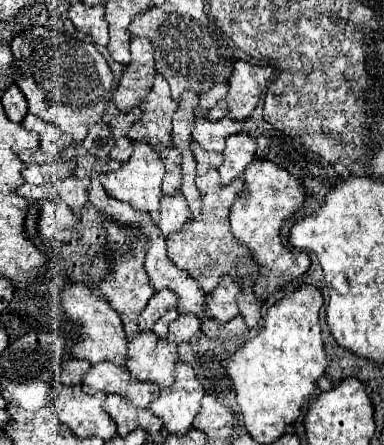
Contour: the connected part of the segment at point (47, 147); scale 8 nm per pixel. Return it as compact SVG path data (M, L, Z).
M26 114L24 118L24 128L34 130L40 136L40 146L36 150L22 150L18 158L26 164L30 162L54 162L60 152L72 142L70 136L66 136L58 126L52 126L50 122L44 122L36 118L34 114Z

